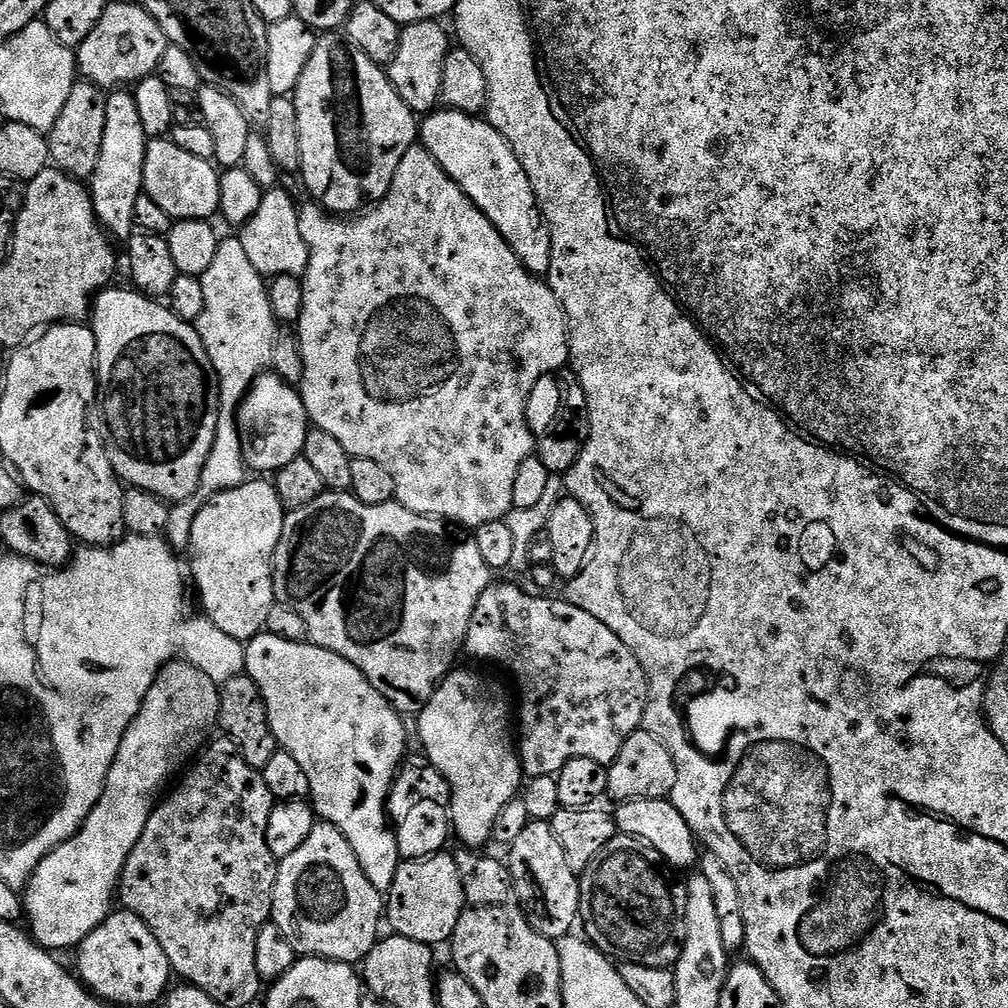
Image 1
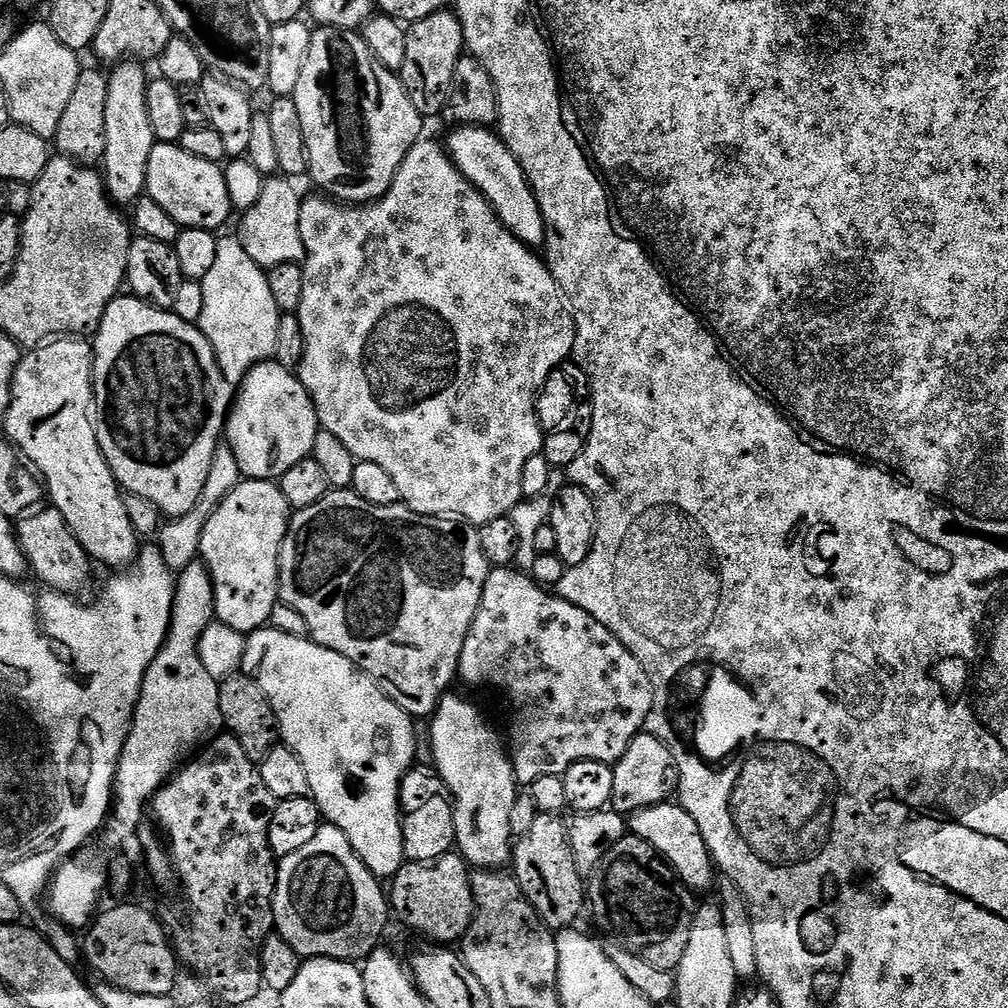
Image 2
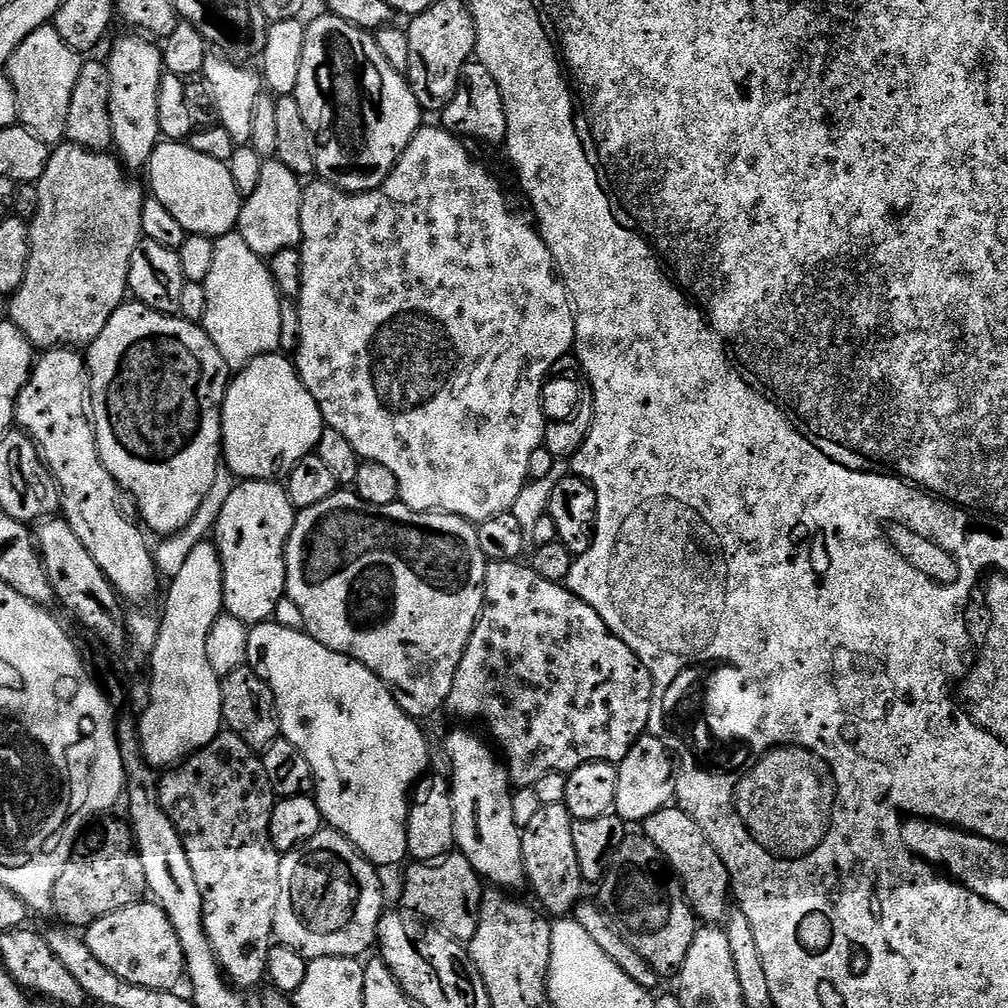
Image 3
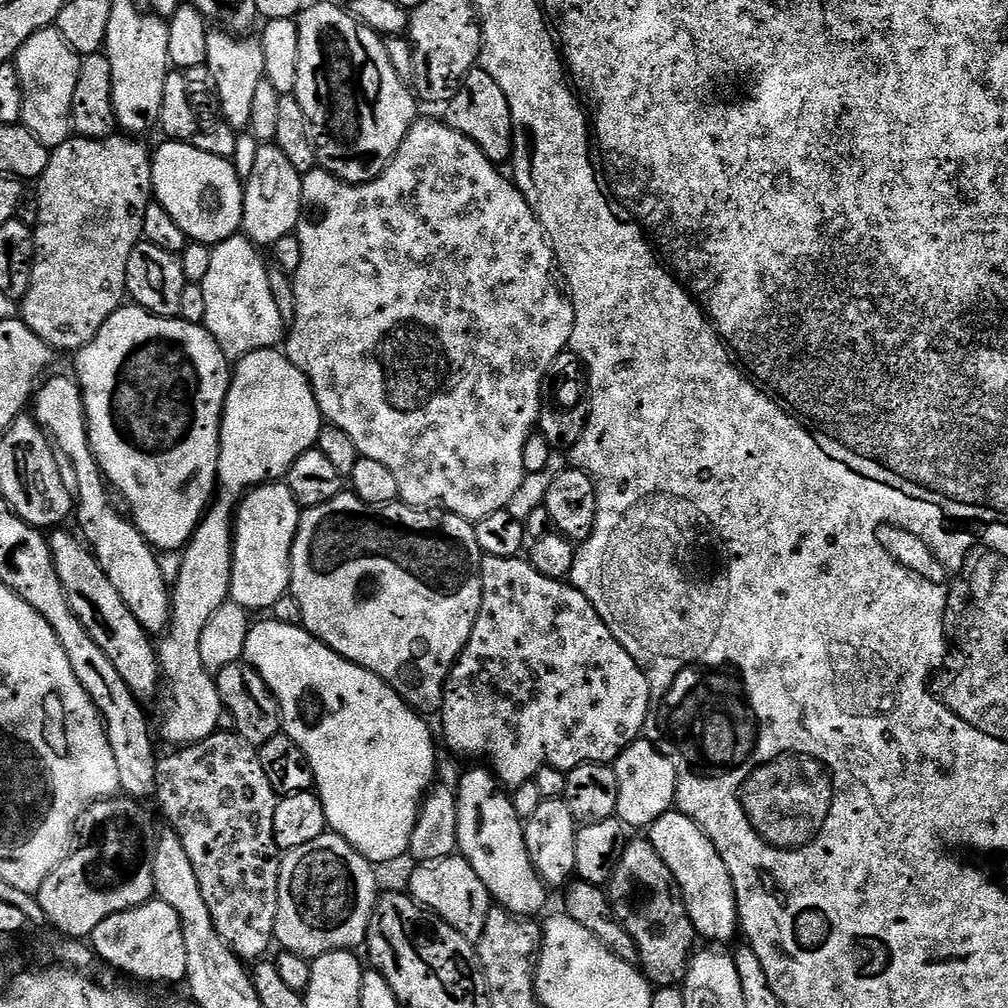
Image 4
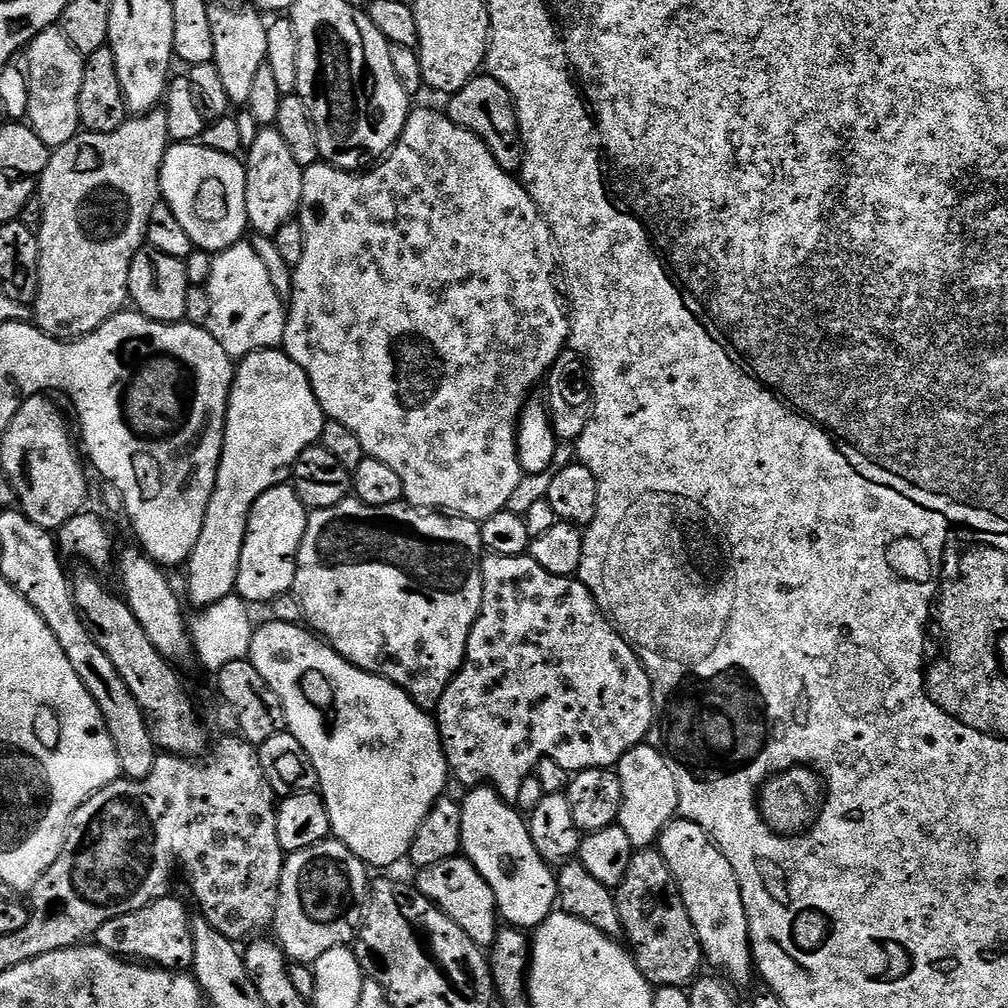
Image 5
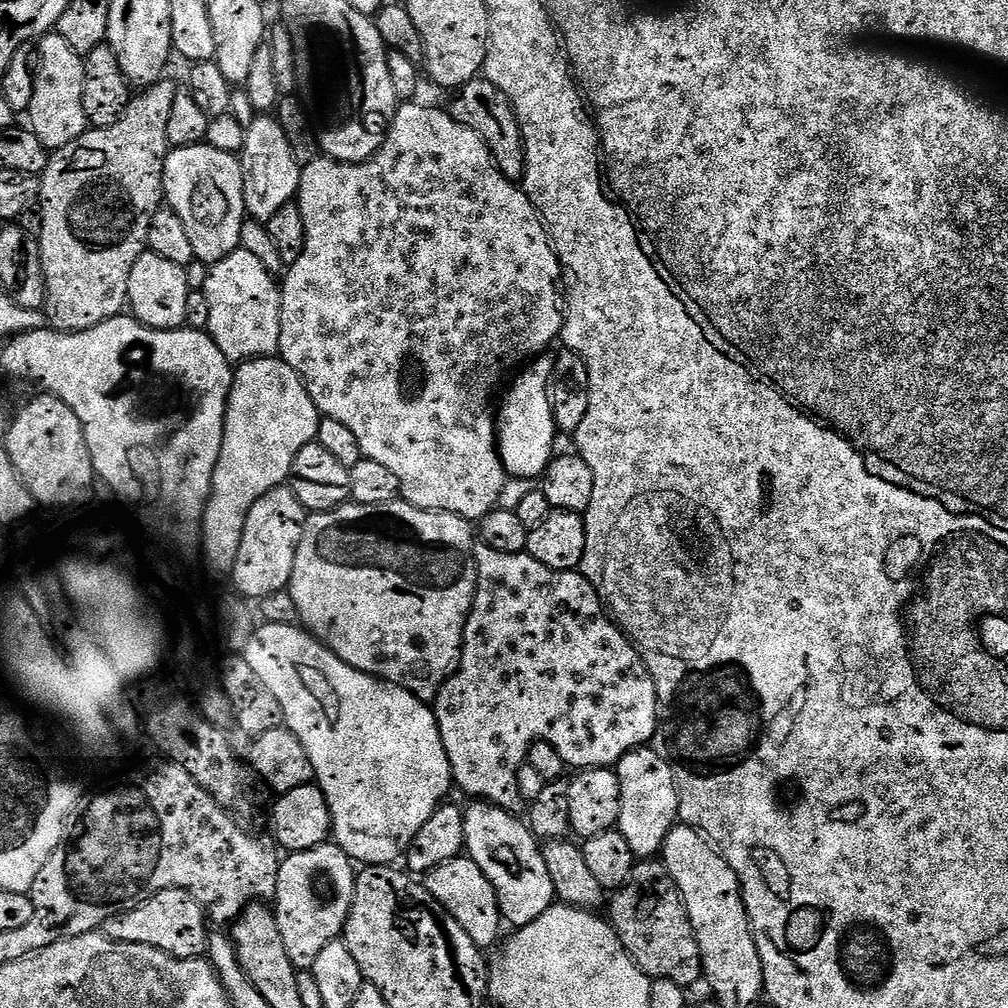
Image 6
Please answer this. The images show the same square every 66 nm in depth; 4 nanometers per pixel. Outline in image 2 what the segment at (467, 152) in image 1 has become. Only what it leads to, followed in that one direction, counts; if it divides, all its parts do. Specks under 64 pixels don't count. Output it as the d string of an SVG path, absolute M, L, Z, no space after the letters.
M456 126L451 130L453 132L446 139L446 147L448 155L456 163L456 169L487 198L500 221L521 242L529 246L543 245L545 226L536 192L504 141L495 131L484 126Z

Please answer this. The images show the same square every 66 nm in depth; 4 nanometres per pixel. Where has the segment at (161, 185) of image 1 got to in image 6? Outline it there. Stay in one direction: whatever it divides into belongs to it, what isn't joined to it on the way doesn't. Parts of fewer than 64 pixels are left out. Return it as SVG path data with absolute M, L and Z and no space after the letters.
M207 142L192 144L188 148L172 148L164 167L164 194L167 207L173 208L178 218L182 218L182 226L186 226L186 235L194 245L197 260L211 266L240 247L240 235L246 213L244 171L240 169L240 162L236 156L222 154L222 150L214 150Z

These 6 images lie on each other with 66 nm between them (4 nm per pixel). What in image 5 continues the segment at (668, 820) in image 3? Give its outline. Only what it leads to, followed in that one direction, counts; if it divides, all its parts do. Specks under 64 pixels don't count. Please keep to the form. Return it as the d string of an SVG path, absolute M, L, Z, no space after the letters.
M677 818L664 827L664 833L658 841L660 857L666 862L672 877L676 879L678 890L683 896L683 904L690 914L690 920L698 934L700 945L703 948L705 961L711 964L720 973L729 985L748 984L754 980L754 965L752 963L752 941L749 938L749 920L746 918L745 907L742 905L742 896L738 874L734 874L734 866L726 862L726 858L718 850L715 842L694 822Z

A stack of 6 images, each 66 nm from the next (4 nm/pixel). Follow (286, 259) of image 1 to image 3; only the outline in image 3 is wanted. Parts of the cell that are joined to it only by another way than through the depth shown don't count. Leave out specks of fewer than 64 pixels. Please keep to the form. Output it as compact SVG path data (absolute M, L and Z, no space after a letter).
M265 159L262 174L258 177L258 186L254 186L254 194L247 196L240 206L238 231L242 238L246 238L246 246L250 246L254 254L265 258L278 254L278 250L297 247L302 234L300 215L303 197L301 177L286 170L280 160Z

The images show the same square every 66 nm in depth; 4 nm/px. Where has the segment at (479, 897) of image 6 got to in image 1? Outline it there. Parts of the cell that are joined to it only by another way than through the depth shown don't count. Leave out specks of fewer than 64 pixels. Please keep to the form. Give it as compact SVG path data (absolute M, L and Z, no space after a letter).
M447 851L427 856L425 860L405 860L394 874L394 882L386 894L386 920L392 923L391 931L397 936L405 936L414 942L429 946L447 945L458 926L460 915L464 912L464 887L455 855Z

